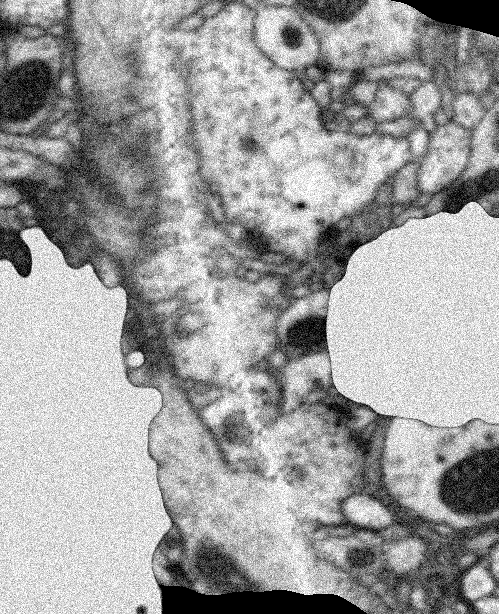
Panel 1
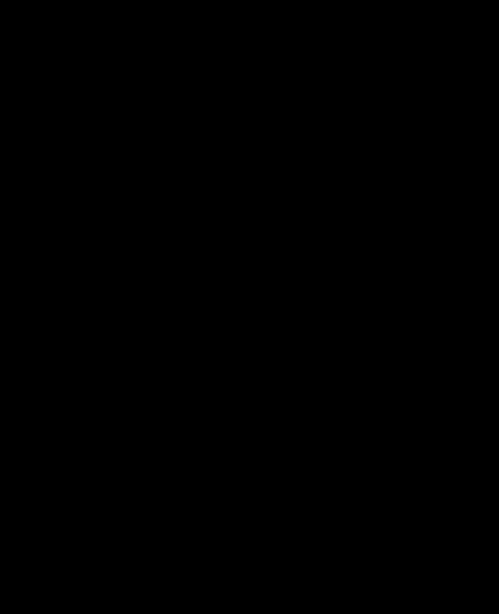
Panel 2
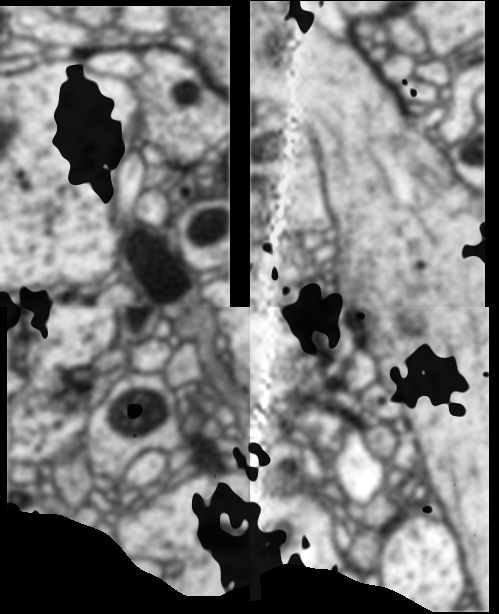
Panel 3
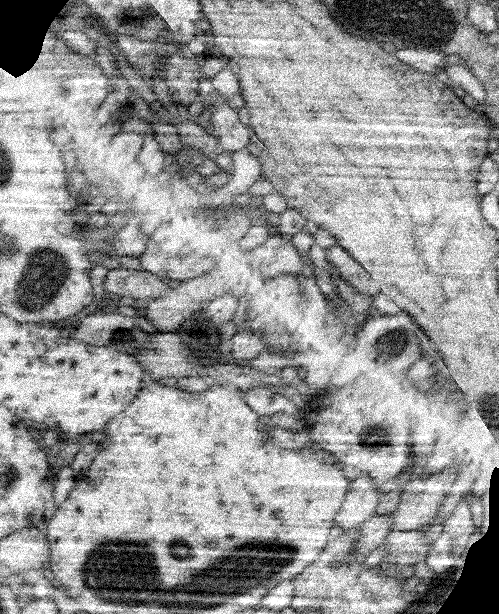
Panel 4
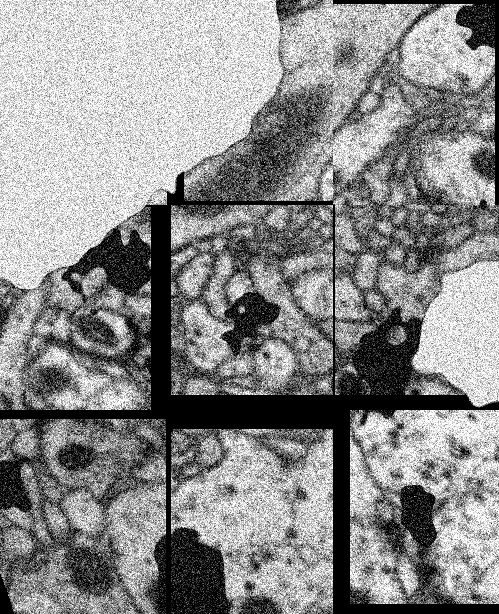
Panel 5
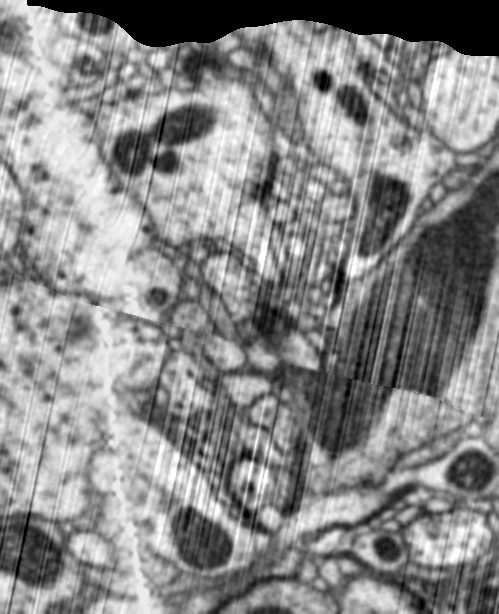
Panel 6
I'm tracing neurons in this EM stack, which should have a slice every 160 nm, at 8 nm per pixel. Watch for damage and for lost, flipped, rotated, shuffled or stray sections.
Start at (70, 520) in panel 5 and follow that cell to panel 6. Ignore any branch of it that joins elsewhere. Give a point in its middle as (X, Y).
(87, 547)

